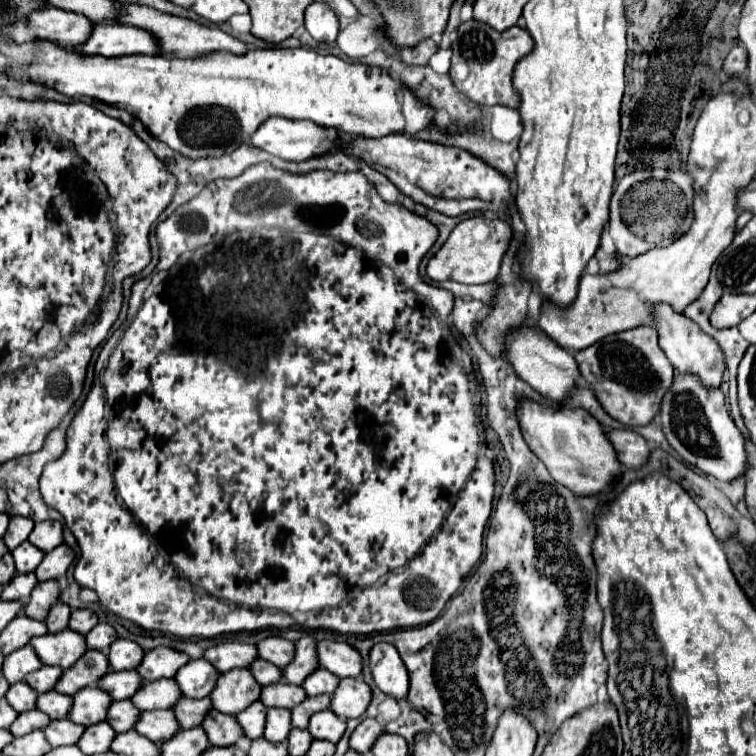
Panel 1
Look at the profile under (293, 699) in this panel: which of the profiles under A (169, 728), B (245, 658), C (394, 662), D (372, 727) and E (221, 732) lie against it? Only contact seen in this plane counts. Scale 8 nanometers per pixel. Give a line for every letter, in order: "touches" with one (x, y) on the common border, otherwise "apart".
A: apart
B: apart
C: apart
D: apart
E: apart

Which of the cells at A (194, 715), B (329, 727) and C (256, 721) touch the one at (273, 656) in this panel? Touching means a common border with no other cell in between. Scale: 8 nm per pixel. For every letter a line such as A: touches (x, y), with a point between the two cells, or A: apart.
A: apart
B: apart
C: apart

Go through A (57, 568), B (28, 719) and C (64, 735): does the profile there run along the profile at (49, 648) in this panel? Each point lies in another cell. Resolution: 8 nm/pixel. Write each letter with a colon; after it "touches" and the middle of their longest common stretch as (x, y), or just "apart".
A: apart
B: apart
C: apart

